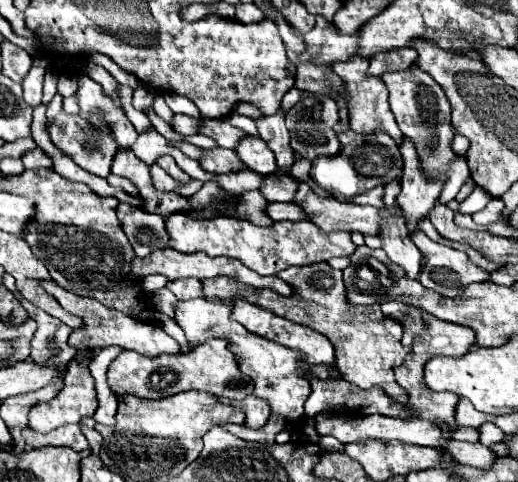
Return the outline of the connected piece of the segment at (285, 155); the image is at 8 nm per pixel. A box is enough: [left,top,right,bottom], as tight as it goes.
[256,109,294,169]

